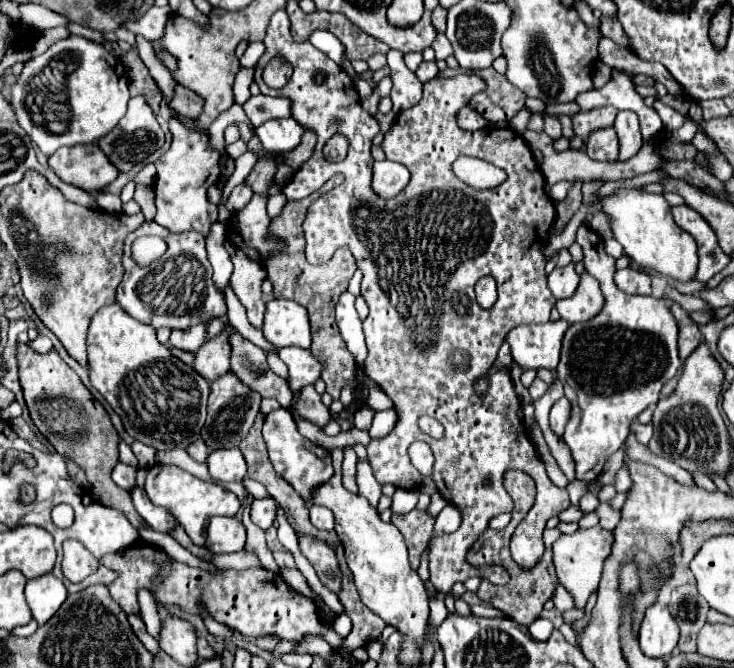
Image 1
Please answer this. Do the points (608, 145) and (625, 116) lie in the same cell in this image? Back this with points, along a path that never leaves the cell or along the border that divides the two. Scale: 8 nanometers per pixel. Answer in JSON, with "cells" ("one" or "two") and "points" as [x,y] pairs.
{"cells":"two","points":[[613,126],[615,128],[619,140],[619,154],[616,162]]}

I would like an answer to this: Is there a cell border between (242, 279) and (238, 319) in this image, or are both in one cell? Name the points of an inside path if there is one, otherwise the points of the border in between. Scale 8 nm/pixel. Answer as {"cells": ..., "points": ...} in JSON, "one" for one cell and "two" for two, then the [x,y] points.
{"cells":"two","points":[[230,284],[231,289],[233,289],[239,301],[247,310],[249,323],[256,328],[261,328]]}

